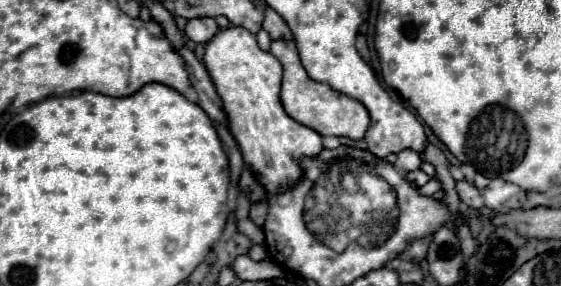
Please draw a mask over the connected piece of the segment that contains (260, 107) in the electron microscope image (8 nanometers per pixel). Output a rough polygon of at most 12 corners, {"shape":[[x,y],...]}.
{"shape":[[242,27],[204,65],[256,181],[278,195],[324,147],[280,103],[280,61]]}

